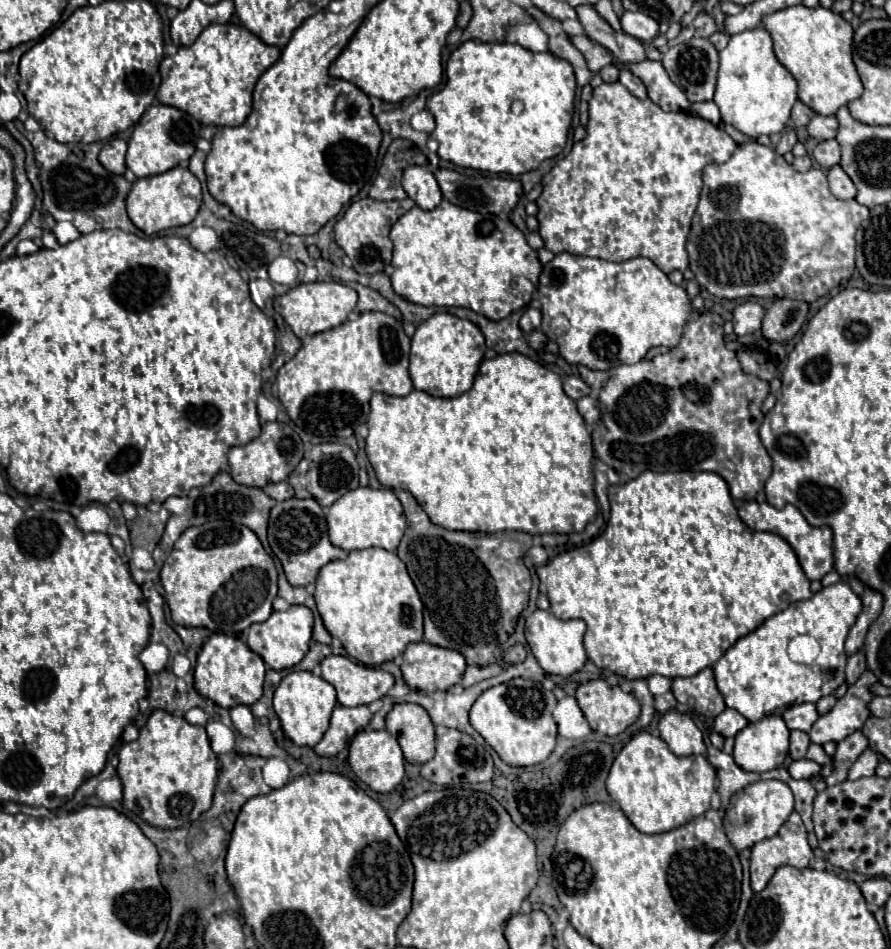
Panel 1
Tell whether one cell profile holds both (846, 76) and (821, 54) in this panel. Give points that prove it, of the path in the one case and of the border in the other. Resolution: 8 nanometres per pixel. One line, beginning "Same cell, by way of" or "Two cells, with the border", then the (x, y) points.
Same cell, by way of (831, 70)

